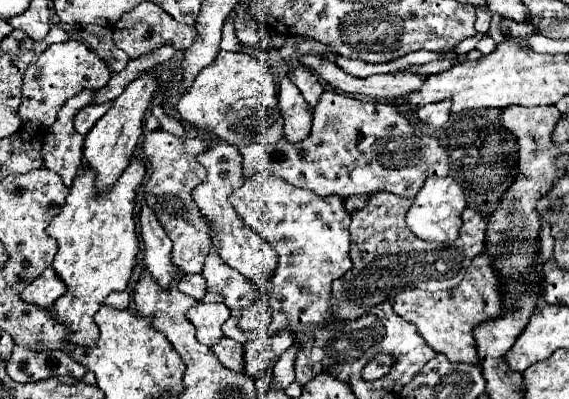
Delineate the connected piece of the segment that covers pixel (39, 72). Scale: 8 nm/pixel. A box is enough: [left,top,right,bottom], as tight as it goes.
[20,41,110,133]

